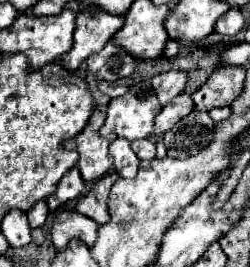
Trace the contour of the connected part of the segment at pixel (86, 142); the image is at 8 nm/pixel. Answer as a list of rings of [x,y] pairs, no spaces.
[[[94,110],[86,128],[72,140],[80,154],[78,170],[84,180],[100,180],[112,168],[112,156],[108,154],[108,146],[116,136],[102,138],[98,134],[100,126],[104,124],[106,114],[102,110]]]

